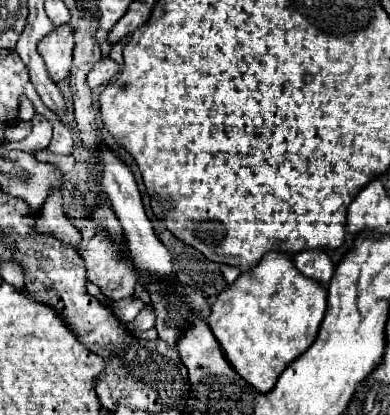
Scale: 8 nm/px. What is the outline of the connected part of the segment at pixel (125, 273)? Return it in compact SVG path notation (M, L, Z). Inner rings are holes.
M77 196L77 198L73 200L73 204L69 206L67 216L69 216L69 218L75 218L73 224L79 228L79 232L81 232L81 236L83 236L83 242L81 242L81 250L79 250L79 254L81 254L81 258L83 258L83 262L85 262L87 278L89 278L93 284L97 284L97 286L101 288L101 292L103 292L109 300L131 298L133 292L135 292L135 284L137 284L137 280L135 280L135 272L129 268L129 264L127 264L125 260L121 260L117 248L115 248L113 244L109 244L107 234L105 234L105 230L103 230L101 226L93 224L91 220L79 222L79 218L89 216L89 214L85 214L85 210L83 210L83 202L81 202L79 196Z

